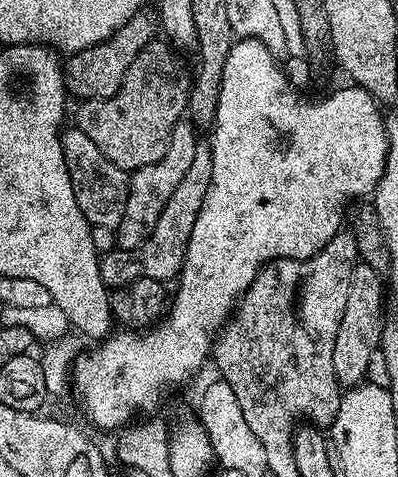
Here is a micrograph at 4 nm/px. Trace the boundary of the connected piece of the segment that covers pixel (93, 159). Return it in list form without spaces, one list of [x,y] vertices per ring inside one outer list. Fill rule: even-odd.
[[[77,127],[68,129],[61,133],[62,153],[65,155],[66,169],[73,184],[74,200],[94,228],[116,230],[123,220],[124,206],[127,203],[130,183],[128,172],[114,165],[113,161],[109,161],[97,145],[94,145],[93,141]]]

